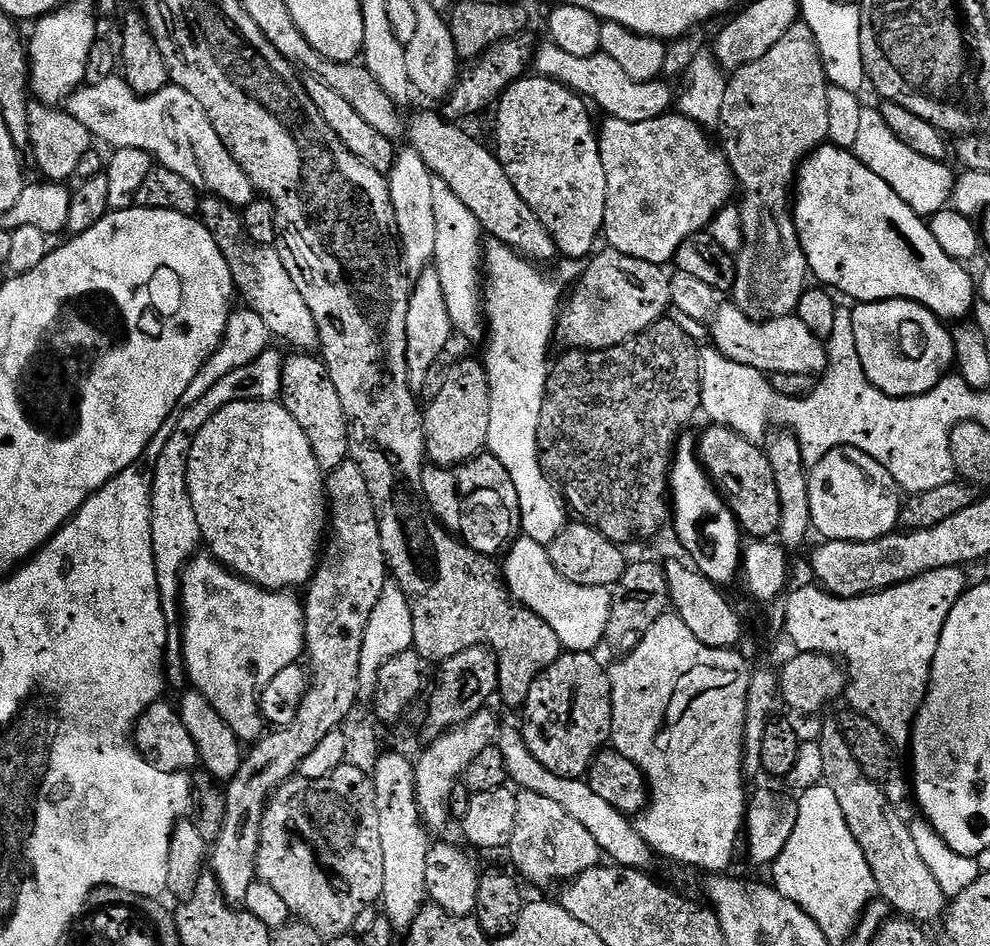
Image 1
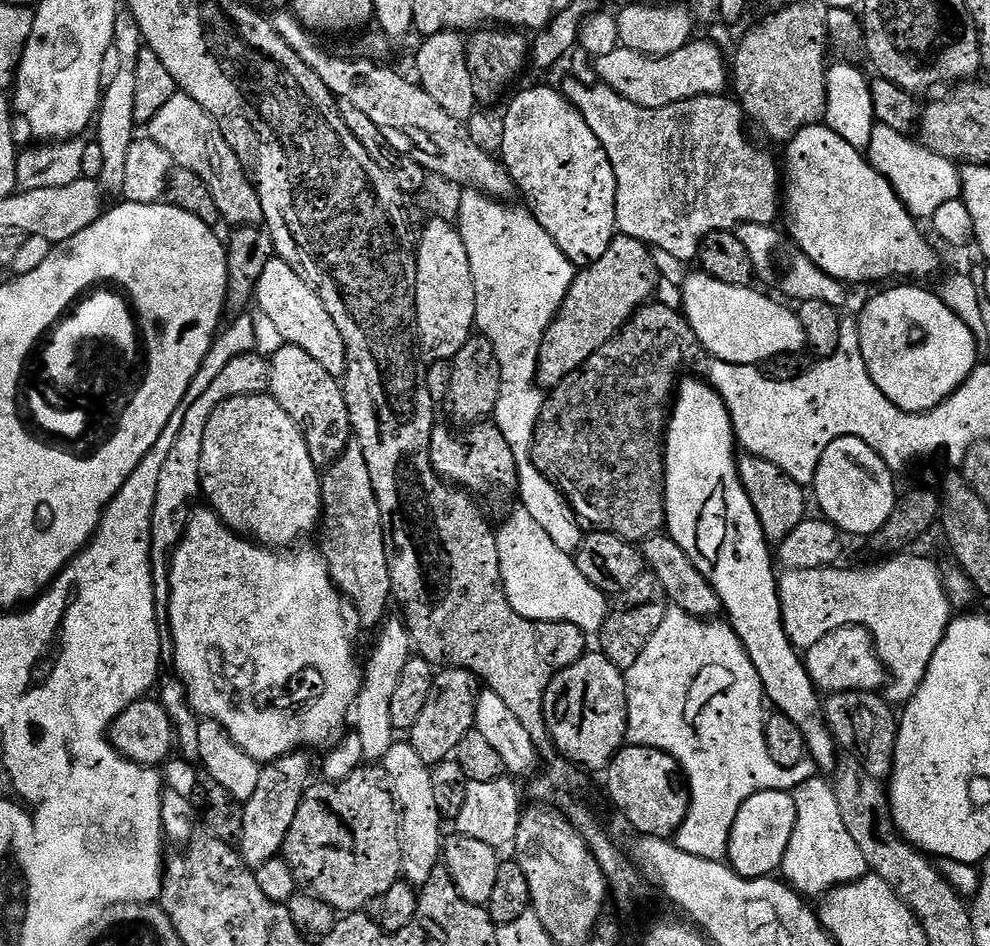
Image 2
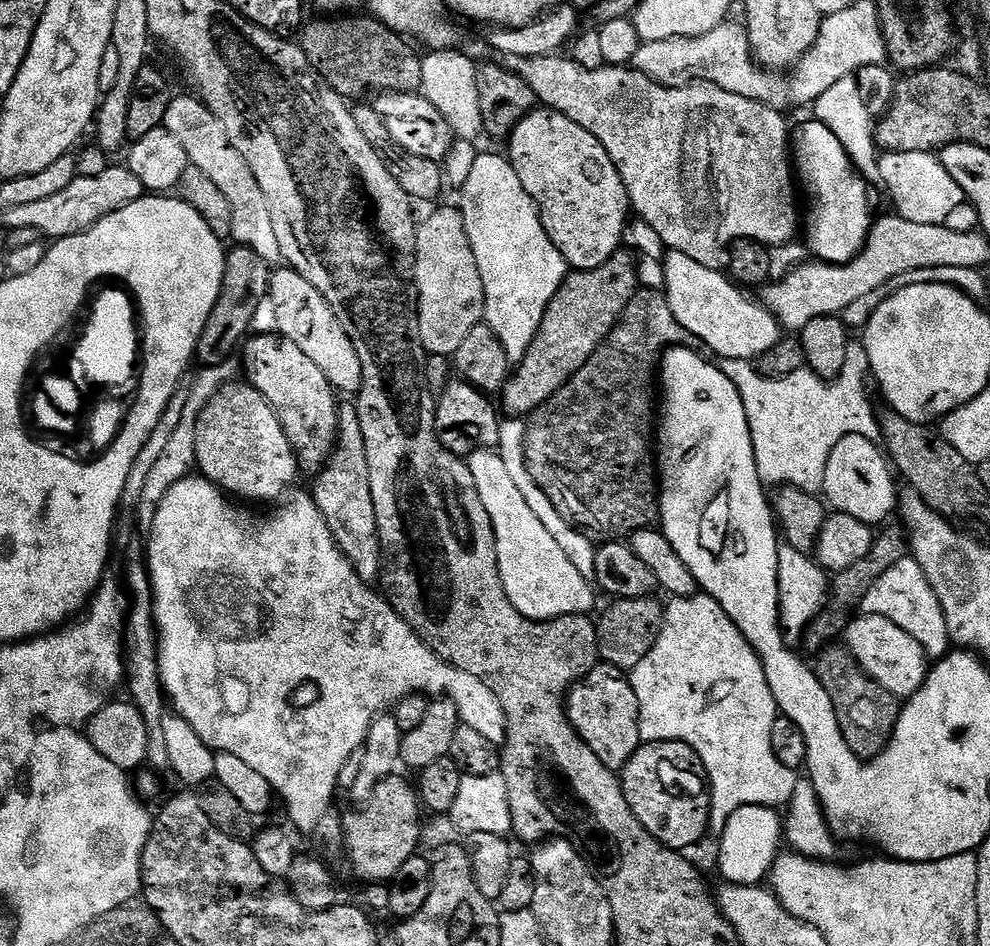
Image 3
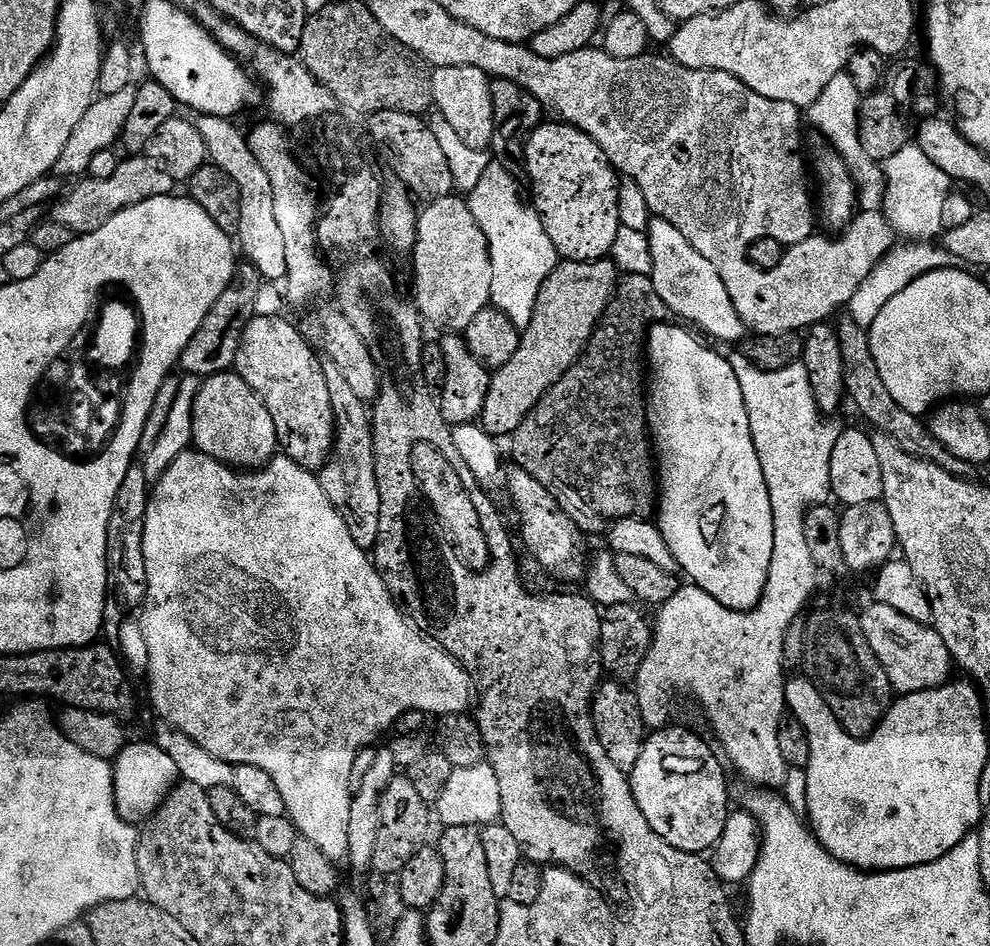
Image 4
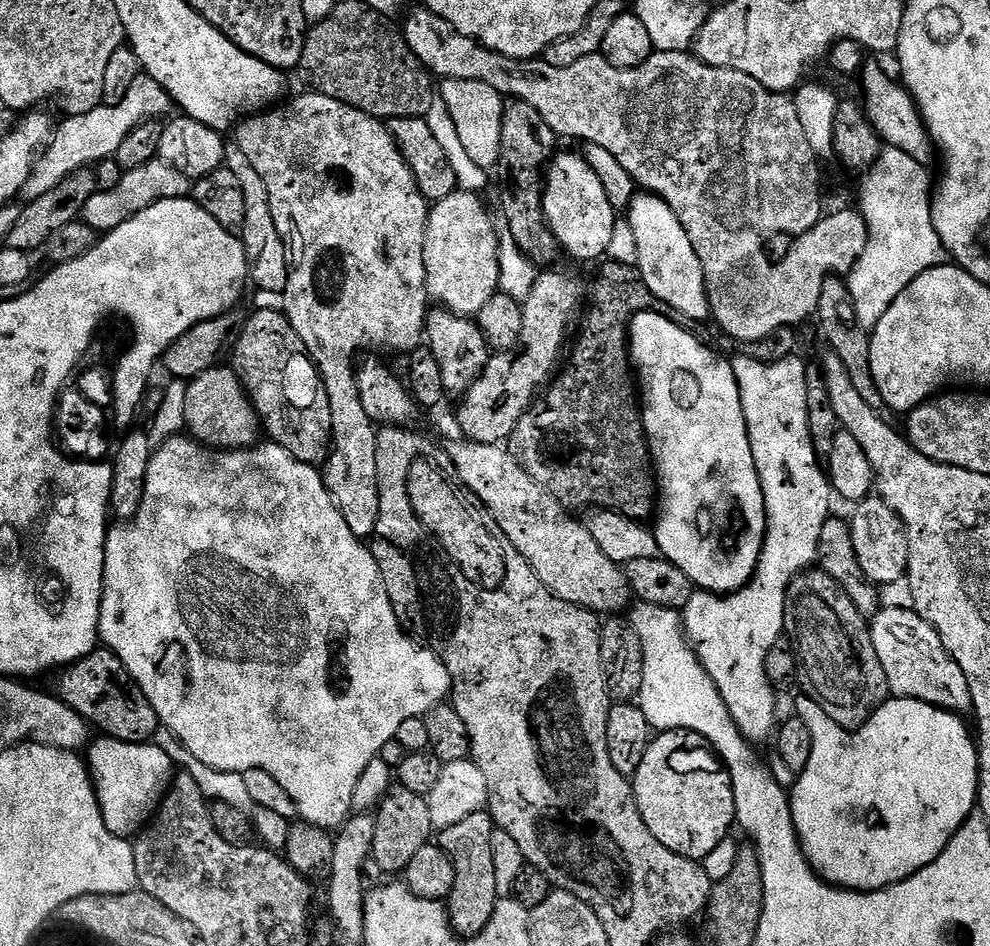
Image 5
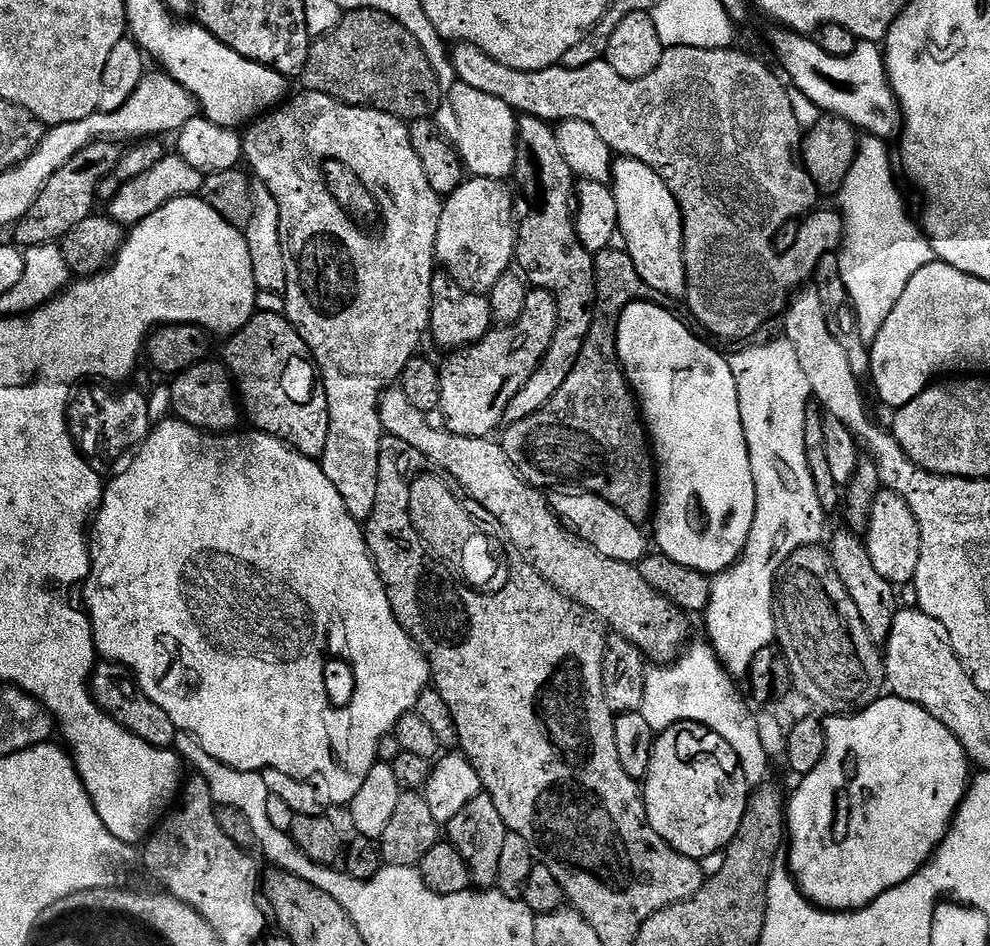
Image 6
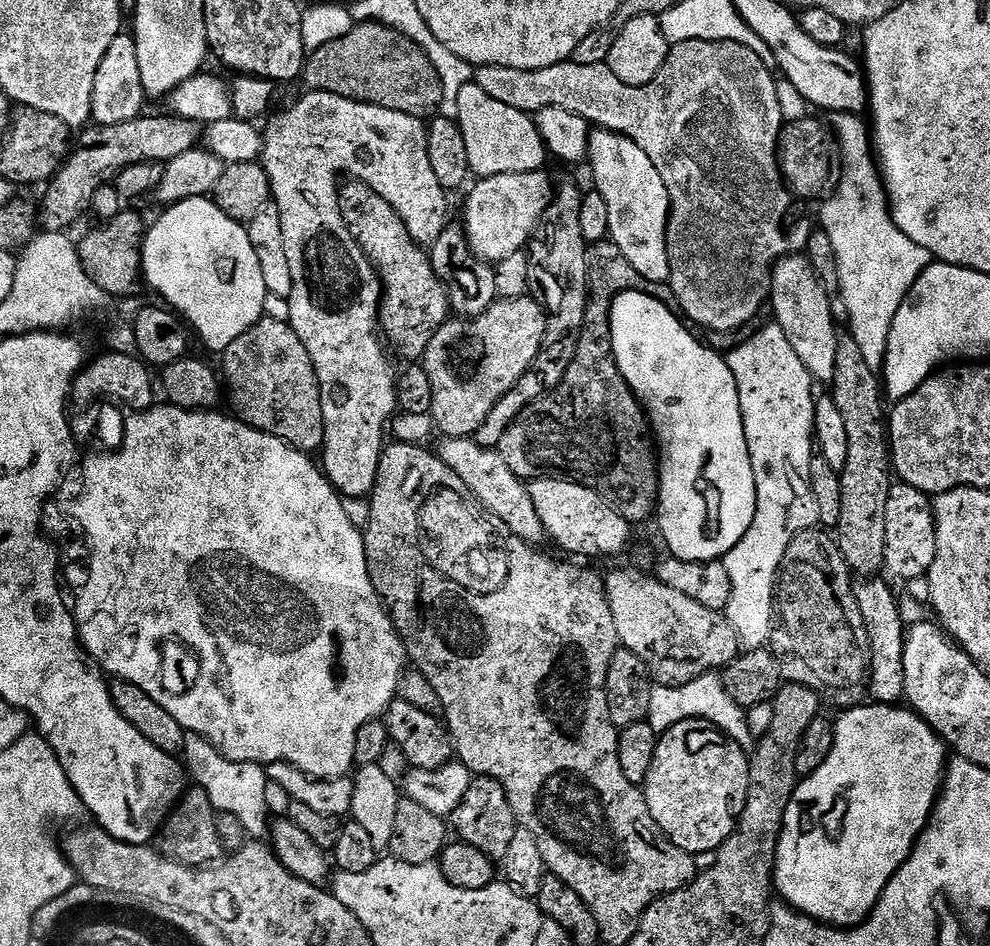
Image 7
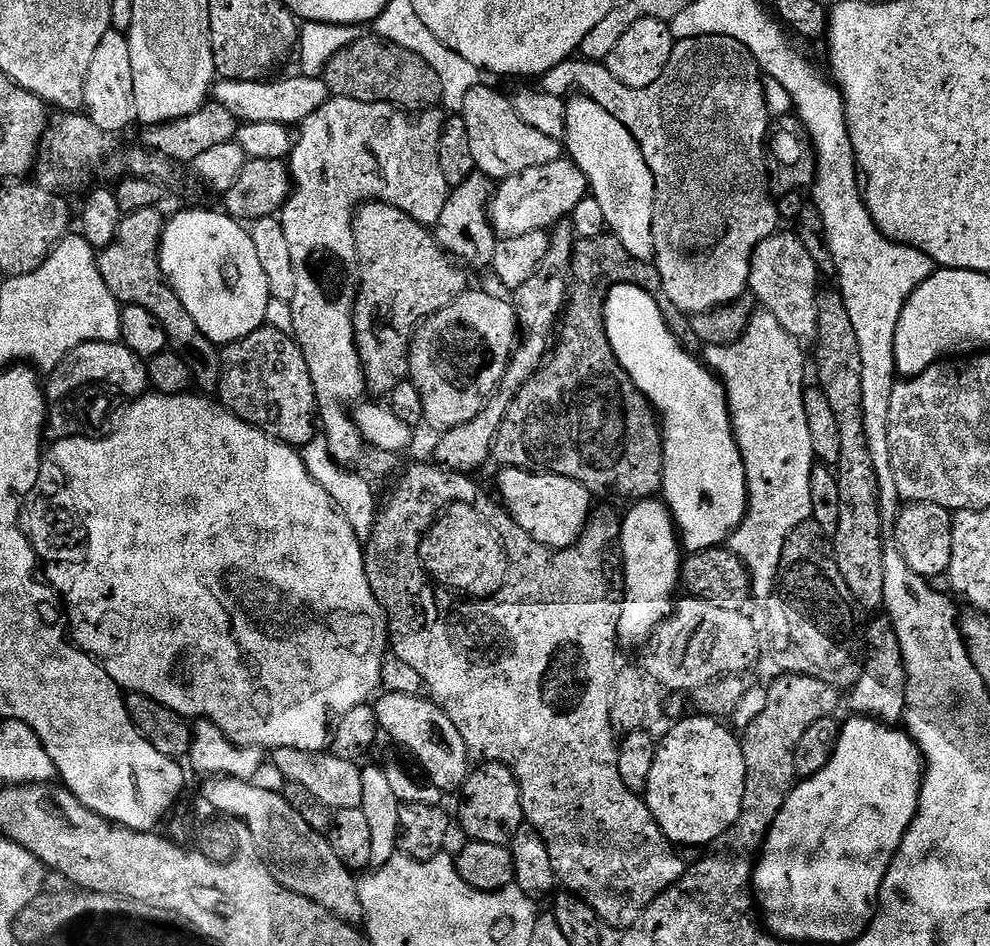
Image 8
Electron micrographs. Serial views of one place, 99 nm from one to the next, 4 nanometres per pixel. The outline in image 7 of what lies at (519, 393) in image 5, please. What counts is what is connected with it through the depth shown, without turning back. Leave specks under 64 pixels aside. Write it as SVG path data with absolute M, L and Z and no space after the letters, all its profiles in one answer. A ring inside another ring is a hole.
M531 295L520 296L516 300L497 299L481 316L471 318L449 318L434 334L430 346L424 352L422 366L430 378L434 390L431 414L437 429L448 438L472 438L486 422L486 414L498 406L506 394L516 391L516 383L527 372L538 358L544 346L548 329L548 313L543 304Z

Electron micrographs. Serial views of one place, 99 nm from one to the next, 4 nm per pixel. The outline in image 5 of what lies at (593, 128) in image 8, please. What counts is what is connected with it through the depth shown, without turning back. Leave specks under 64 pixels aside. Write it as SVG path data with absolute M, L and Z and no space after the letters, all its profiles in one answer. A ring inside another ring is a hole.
M637 194L633 196L632 205L627 208L626 216L628 228L632 231L632 240L636 243L634 264L639 271L643 287L649 288L665 304L665 309L673 308L668 310L677 317L685 316L680 317L685 321L707 321L710 313L702 262L698 254L694 254L694 246L682 222L678 222L678 214L670 210L670 206L661 196Z

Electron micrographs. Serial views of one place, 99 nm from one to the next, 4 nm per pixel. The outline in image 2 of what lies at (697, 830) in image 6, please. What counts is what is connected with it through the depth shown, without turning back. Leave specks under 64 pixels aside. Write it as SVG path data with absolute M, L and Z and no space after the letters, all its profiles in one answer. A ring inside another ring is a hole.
M625 746L620 753L610 762L606 769L608 776L608 796L612 804L633 824L635 830L641 836L658 836L661 838L675 837L676 832L682 826L682 822L688 813L688 793L679 764L672 759L670 754L659 752L653 748L637 748Z

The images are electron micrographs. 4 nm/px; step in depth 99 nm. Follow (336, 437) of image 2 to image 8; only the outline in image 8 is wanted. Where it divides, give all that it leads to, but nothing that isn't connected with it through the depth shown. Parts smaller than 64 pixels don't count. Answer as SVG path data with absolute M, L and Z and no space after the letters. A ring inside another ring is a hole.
M265 326L246 338L223 345L220 354L219 403L242 422L283 444L303 449L318 436L316 391L304 352L289 333Z

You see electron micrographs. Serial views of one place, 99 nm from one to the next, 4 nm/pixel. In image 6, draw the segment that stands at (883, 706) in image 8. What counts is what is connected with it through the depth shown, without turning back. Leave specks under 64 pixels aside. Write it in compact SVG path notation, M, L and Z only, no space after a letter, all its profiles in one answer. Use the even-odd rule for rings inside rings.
M843 531L834 533L832 541L830 541L830 536L826 544L828 552L832 555L834 570L838 570L838 578L842 578L850 598L854 598L854 606L858 606L858 614L862 614L862 622L866 626L870 638L876 645L883 645L888 639L890 626L898 611L897 589L886 578L882 578L882 574L878 574L878 570L874 570L874 562L870 562L867 543L861 537L859 540L856 537L859 535L855 531Z

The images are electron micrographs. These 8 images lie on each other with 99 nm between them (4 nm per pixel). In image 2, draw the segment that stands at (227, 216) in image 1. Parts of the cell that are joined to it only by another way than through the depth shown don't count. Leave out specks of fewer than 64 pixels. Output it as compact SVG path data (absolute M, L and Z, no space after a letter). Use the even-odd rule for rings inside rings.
M273 258L266 262L262 278L258 278L254 300L257 305L260 303L265 318L272 323L273 330L281 336L284 344L306 350L306 354L310 354L310 358L314 358L314 362L326 370L326 374L343 377L346 370L346 342L342 342L342 334L338 334L338 326L334 326L334 318L330 318L326 306L322 306L322 298L318 298L312 287L294 274L285 260Z

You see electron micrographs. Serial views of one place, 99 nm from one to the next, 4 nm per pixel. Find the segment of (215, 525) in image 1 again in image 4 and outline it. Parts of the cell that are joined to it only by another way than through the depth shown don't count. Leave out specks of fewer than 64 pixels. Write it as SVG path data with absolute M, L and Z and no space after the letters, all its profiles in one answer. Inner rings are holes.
M235 370L219 372L201 383L192 411L192 443L195 451L237 470L263 468L278 452L270 412Z

